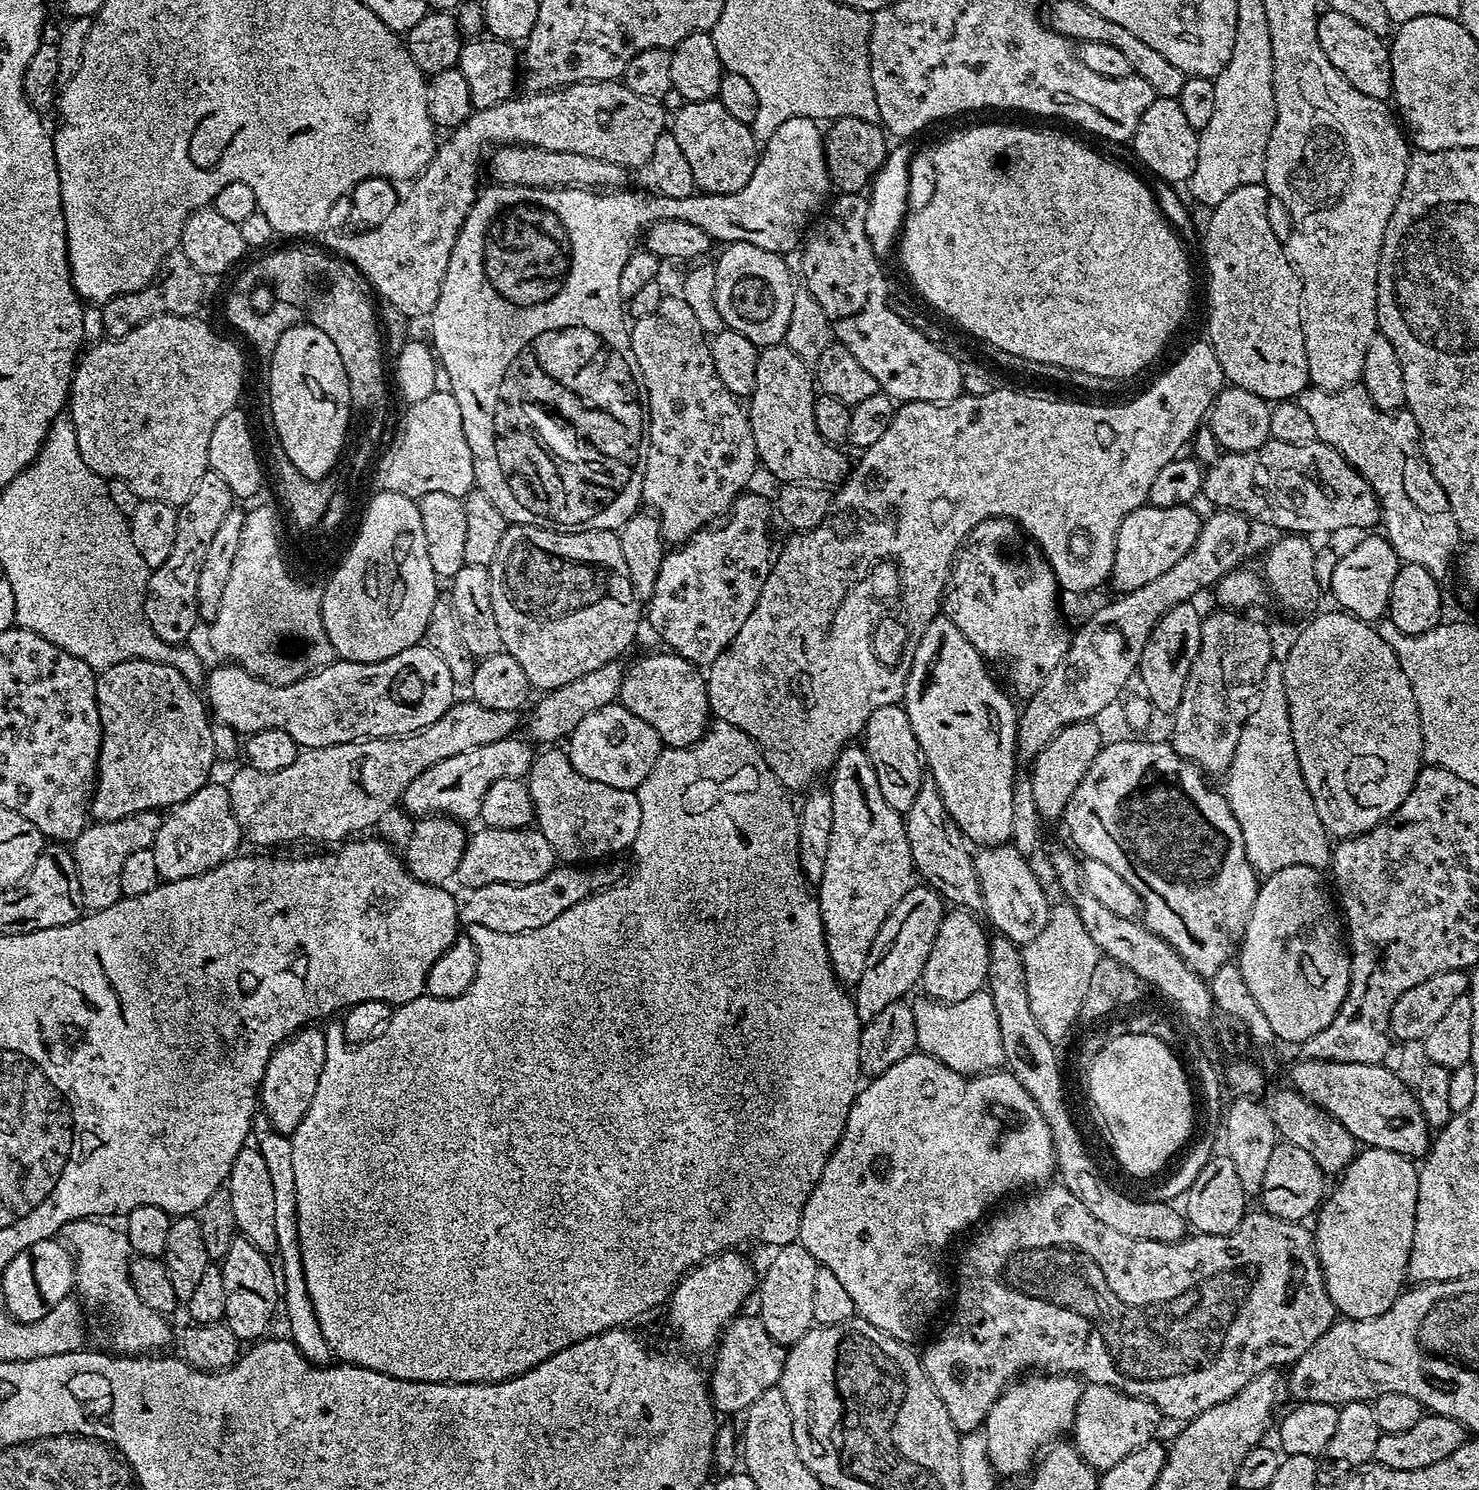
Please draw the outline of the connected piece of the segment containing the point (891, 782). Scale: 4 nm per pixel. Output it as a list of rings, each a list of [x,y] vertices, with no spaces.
[[[891,704],[882,706],[882,710],[874,710],[862,733],[862,747],[870,758],[870,766],[874,766],[874,774],[878,774],[878,790],[882,790],[882,798],[886,798],[896,812],[906,814],[918,798],[926,765],[920,755],[918,738],[914,738],[914,726],[910,726],[910,718],[903,706]]]

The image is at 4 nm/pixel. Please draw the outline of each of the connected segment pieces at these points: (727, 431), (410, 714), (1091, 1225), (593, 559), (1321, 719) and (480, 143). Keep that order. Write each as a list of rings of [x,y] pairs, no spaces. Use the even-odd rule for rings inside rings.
[[[680,294],[665,295],[654,314],[635,318],[630,331],[634,358],[638,358],[638,366],[642,366],[642,378],[646,378],[652,439],[650,454],[646,458],[642,500],[659,516],[665,541],[683,542],[700,529],[727,517],[736,503],[736,497],[751,485],[748,483],[756,468],[758,472],[752,421],[748,418],[745,405],[740,405],[743,403],[737,396],[726,390],[726,382],[718,378],[709,337],[699,325],[694,310]]]
[[[423,643],[410,646],[402,650],[402,654],[394,654],[385,660],[372,658],[365,662],[360,658],[340,658],[292,684],[272,684],[268,680],[259,680],[231,662],[220,667],[224,668],[216,668],[213,672],[211,669],[206,676],[206,700],[211,711],[215,715],[217,712],[220,715],[217,717],[238,734],[251,734],[271,728],[286,730],[286,734],[290,734],[290,738],[294,738],[301,749],[417,732],[430,726],[430,722],[438,722],[438,718],[442,718],[442,714],[446,714],[454,702],[455,696],[452,695],[458,691],[450,670],[446,670],[446,662],[442,662],[442,658],[438,658],[438,654],[434,654],[434,650]]]
[[[1060,1182],[1037,1187],[1020,1198],[1009,1212],[1000,1212],[992,1221],[989,1219],[988,1228],[981,1227],[981,1232],[963,1248],[958,1258],[958,1294],[952,1316],[936,1341],[922,1352],[926,1374],[938,1398],[942,1398],[946,1406],[950,1422],[954,1422],[957,1432],[961,1434],[977,1431],[1000,1393],[1025,1373],[1022,1371],[1030,1368],[1049,1375],[1083,1372],[1083,1379],[1091,1384],[1108,1385],[1128,1396],[1142,1398],[1156,1405],[1161,1417],[1168,1419],[1169,1416],[1172,1420],[1187,1422],[1234,1398],[1234,1394],[1238,1394],[1242,1386],[1250,1383],[1255,1376],[1292,1365],[1295,1360],[1302,1358],[1302,1354],[1306,1354],[1306,1350],[1310,1350],[1310,1346],[1314,1346],[1314,1342],[1318,1342],[1318,1338],[1322,1338],[1322,1334],[1326,1334],[1326,1330],[1337,1319],[1337,1310],[1324,1289],[1324,1275],[1316,1261],[1313,1233],[1309,1229],[1307,1232],[1303,1223],[1280,1220],[1263,1210],[1249,1211],[1238,1230],[1225,1236],[1192,1234],[1175,1244],[1162,1244],[1153,1240],[1126,1238],[1126,1234],[1118,1234],[1118,1230],[1102,1226],[1098,1218],[1094,1218],[1094,1214],[1090,1214],[1090,1210],[1086,1210],[1086,1206],[1082,1206],[1082,1202],[1078,1202],[1078,1198],[1074,1198],[1074,1194],[1070,1194],[1070,1190]]]
[[[513,524],[506,530],[506,534],[498,546],[498,554],[494,554],[487,570],[490,574],[490,603],[494,605],[498,634],[502,634],[502,649],[518,661],[518,666],[522,666],[522,671],[532,683],[533,689],[551,690],[558,686],[566,686],[566,682],[574,682],[574,678],[582,678],[582,674],[590,674],[590,670],[598,670],[598,666],[606,666],[611,660],[623,657],[623,652],[636,640],[640,620],[642,624],[642,601],[630,582],[630,570],[626,570],[622,542],[615,531],[561,532],[555,528]]]
[[[1343,610],[1321,611],[1307,621],[1308,625],[1296,636],[1288,657],[1283,657],[1284,689],[1286,702],[1290,710],[1290,730],[1294,738],[1294,750],[1298,754],[1298,766],[1302,770],[1302,778],[1306,782],[1306,790],[1310,790],[1310,798],[1314,798],[1314,806],[1318,810],[1318,818],[1322,826],[1332,838],[1347,838],[1360,836],[1374,826],[1381,824],[1410,794],[1414,782],[1418,778],[1422,767],[1424,743],[1422,742],[1422,726],[1418,718],[1418,702],[1414,702],[1414,690],[1410,690],[1410,682],[1406,674],[1402,674],[1402,666],[1398,666],[1398,658],[1390,646],[1377,634],[1375,627],[1367,620],[1360,620],[1357,616]]]
[[[591,80],[553,88],[551,92],[520,95],[513,95],[512,99],[498,102],[486,110],[473,110],[462,126],[451,129],[445,135],[448,137],[439,141],[432,161],[407,189],[411,196],[422,196],[422,202],[426,202],[424,206],[428,206],[424,212],[442,214],[436,216],[438,240],[432,244],[428,256],[434,260],[426,262],[424,270],[418,272],[418,280],[408,282],[408,286],[396,286],[396,290],[386,290],[390,302],[394,302],[409,318],[431,317],[438,294],[442,294],[442,282],[446,278],[446,266],[450,266],[454,242],[478,195],[476,179],[480,172],[482,176],[486,150],[501,144],[527,144],[530,148],[586,154],[586,158],[614,162],[626,170],[633,170],[643,169],[649,163],[654,142],[666,132],[665,105],[659,100],[647,100],[634,94],[634,90],[620,80]]]

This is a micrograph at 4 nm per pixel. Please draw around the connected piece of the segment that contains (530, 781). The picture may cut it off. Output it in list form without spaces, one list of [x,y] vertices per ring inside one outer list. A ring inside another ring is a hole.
[[[545,747],[530,766],[526,783],[532,799],[535,827],[539,828],[546,842],[550,842],[557,861],[565,865],[584,866],[589,862],[607,861],[615,857],[612,856],[615,852],[627,853],[634,838],[638,838],[638,826],[642,826],[642,806],[638,806],[635,791],[630,788],[606,786],[606,782],[594,782],[594,778],[586,778],[586,774],[578,774],[563,747]]]

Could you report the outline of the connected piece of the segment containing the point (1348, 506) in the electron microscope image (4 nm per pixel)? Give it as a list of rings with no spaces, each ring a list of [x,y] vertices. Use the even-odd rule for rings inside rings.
[[[1269,439],[1258,450],[1246,450],[1245,452],[1224,452],[1216,457],[1211,464],[1207,465],[1204,472],[1204,482],[1202,485],[1203,499],[1208,499],[1213,509],[1231,510],[1240,512],[1247,516],[1249,521],[1255,522],[1257,525],[1265,524],[1268,528],[1281,528],[1279,531],[1284,534],[1313,534],[1312,532],[1344,532],[1347,528],[1368,528],[1364,530],[1372,530],[1372,528],[1381,523],[1380,519],[1380,503],[1374,494],[1372,487],[1368,485],[1366,480],[1362,478],[1362,474],[1358,474],[1358,470],[1354,470],[1354,466],[1350,466],[1350,462],[1346,462],[1346,458],[1342,458],[1342,454],[1338,450],[1334,450],[1329,444],[1307,444],[1306,446],[1290,446],[1290,442],[1278,442]]]

